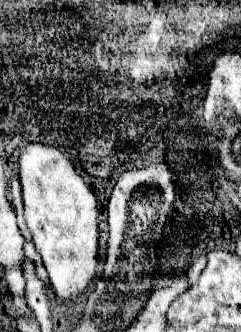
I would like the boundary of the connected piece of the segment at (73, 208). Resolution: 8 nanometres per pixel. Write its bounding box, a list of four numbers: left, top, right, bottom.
[20,144,98,302]

